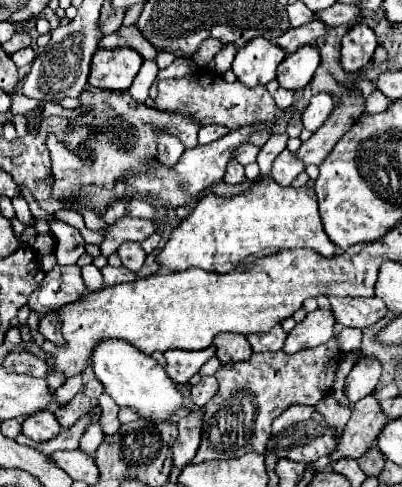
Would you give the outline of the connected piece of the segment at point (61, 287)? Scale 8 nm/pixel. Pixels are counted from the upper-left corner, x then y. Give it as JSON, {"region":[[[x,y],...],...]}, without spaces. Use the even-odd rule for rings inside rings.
{"region":[[[54,266],[52,272],[46,272],[40,288],[30,296],[28,306],[40,314],[40,332],[52,344],[64,344],[60,336],[60,320],[54,318],[54,312],[82,298],[86,286],[80,276],[80,268],[72,266]]]}

